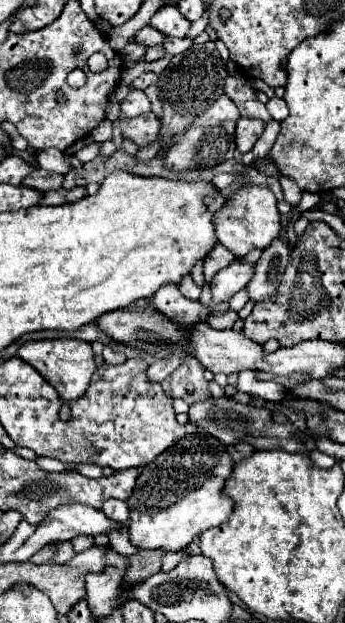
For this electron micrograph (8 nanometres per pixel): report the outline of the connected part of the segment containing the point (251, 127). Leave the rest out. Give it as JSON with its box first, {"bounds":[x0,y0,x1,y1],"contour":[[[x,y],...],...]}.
{"bounds":[236,117,266,153],"contour":[[[240,117],[236,123],[236,149],[240,153],[248,153],[252,151],[254,143],[258,141],[258,137],[262,135],[266,123],[260,119],[246,119]]]}

